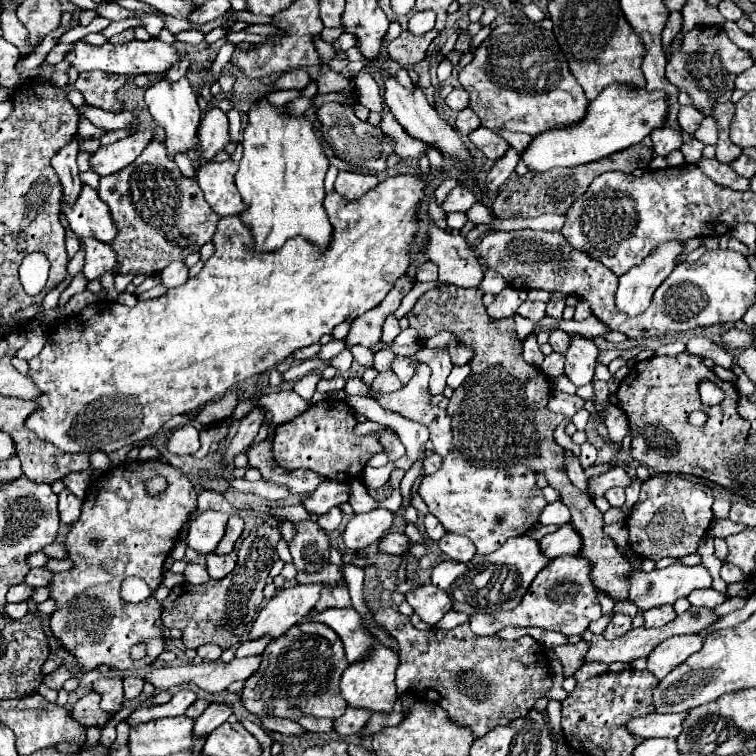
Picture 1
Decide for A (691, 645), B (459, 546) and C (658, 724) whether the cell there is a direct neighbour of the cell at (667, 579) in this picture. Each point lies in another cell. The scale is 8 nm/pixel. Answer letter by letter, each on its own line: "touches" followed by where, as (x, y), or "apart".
A: apart
B: apart
C: apart

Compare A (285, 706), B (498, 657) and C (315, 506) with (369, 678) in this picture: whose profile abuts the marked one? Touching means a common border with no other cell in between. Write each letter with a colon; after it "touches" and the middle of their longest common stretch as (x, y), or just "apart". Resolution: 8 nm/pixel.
A: touches (339, 686)
B: touches (395, 674)
C: apart

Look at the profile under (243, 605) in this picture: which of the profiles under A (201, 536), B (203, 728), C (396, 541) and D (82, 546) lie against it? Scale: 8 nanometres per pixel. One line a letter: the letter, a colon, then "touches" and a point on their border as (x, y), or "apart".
A: apart
B: apart
C: apart
D: touches (161, 613)

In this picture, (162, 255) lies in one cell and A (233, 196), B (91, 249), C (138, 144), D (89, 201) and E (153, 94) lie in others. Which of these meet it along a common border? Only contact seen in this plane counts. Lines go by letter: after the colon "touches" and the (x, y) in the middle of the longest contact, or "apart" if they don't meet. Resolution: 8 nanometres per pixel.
A: touches (205, 199)
B: touches (115, 257)
C: touches (132, 162)
D: touches (109, 214)
E: touches (166, 151)

